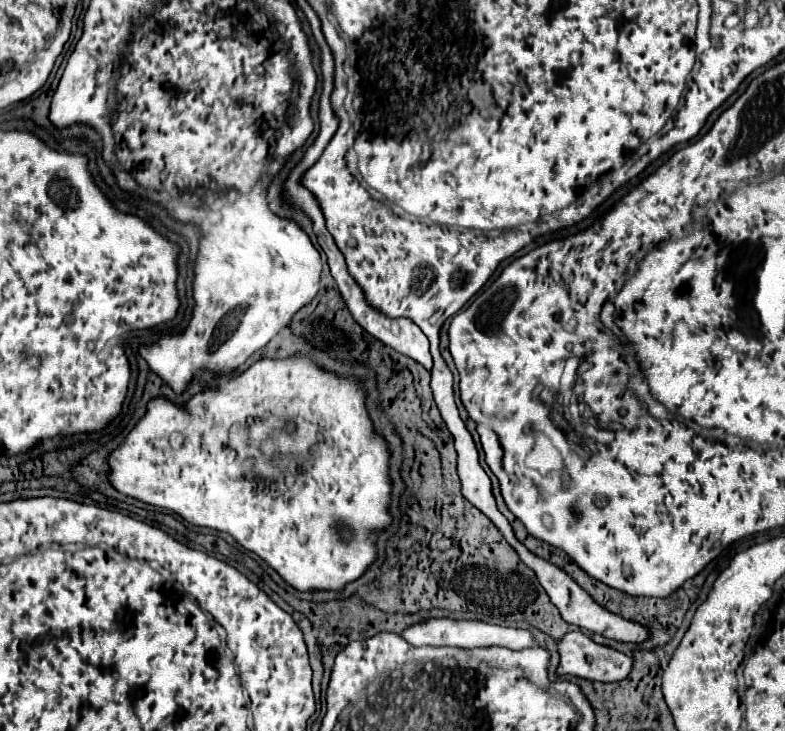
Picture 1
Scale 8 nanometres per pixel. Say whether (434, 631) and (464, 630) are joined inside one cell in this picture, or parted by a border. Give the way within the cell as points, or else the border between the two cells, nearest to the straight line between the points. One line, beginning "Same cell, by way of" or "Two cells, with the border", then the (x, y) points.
Same cell, by way of (436, 629)

